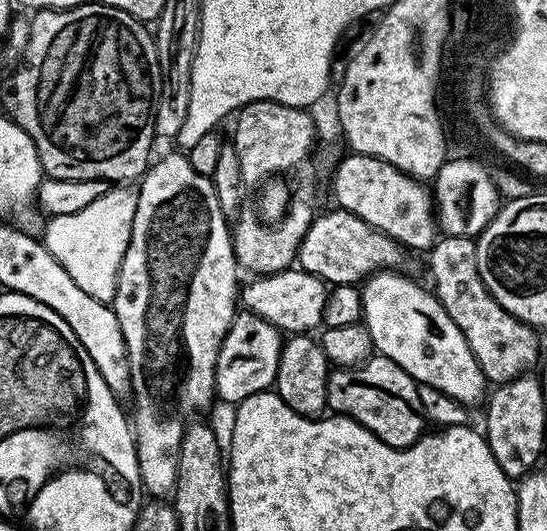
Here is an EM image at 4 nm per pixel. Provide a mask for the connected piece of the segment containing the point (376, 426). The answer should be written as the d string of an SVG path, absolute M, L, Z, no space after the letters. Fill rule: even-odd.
M372 355L358 365L333 368L328 375L328 409L333 414L352 417L395 449L410 447L426 433L426 414L418 383L389 357Z

